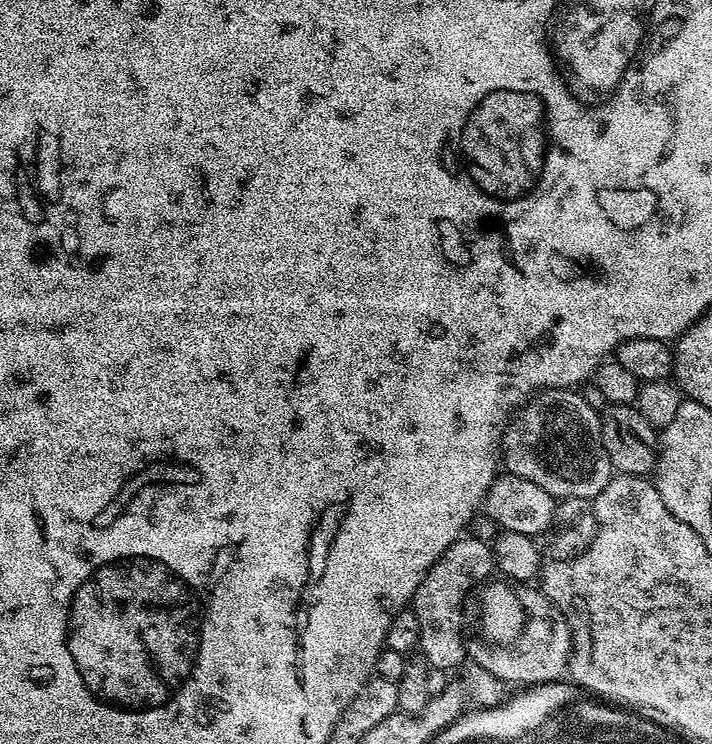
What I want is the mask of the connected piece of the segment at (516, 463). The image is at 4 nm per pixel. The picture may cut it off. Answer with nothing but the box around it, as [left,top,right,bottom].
[502,388,614,501]

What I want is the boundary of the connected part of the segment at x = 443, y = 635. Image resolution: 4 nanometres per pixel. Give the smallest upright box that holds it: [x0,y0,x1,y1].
[411,534,494,672]

